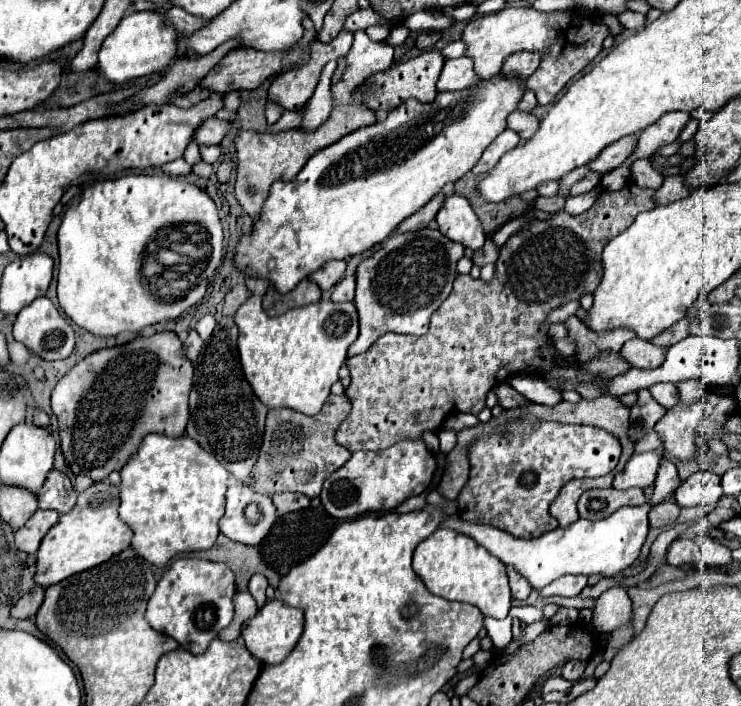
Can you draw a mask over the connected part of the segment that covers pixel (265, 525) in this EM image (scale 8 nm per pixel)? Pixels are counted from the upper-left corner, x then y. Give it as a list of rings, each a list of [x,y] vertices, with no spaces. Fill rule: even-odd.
[[[231,485],[227,491],[227,511],[219,521],[221,533],[243,545],[259,545],[275,523],[271,497],[255,493],[245,485]]]

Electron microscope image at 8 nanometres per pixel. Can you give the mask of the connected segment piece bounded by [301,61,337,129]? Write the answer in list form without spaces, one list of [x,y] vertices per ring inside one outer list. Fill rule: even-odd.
[[[329,61],[319,77],[317,89],[313,93],[313,97],[307,103],[307,111],[305,111],[305,119],[301,123],[303,129],[317,129],[323,121],[327,121],[329,113],[331,113],[331,73],[335,71],[337,61]]]

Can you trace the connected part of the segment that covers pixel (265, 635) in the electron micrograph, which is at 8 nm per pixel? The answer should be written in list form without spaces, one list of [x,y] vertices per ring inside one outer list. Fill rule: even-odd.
[[[273,599],[267,601],[265,607],[261,607],[257,615],[243,625],[241,637],[245,641],[245,647],[255,659],[259,659],[265,665],[277,665],[293,651],[293,647],[301,637],[301,631],[303,631],[303,611],[295,607],[287,607],[283,605],[283,601]]]

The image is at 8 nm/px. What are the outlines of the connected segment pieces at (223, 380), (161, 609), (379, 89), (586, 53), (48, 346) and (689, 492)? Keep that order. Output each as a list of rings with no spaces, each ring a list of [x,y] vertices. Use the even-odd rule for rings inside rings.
[[[223,317],[219,329],[215,329],[205,341],[197,359],[189,397],[189,413],[191,417],[187,423],[187,435],[203,445],[203,449],[213,453],[231,475],[243,481],[249,479],[265,429],[267,407],[257,399],[245,381],[237,351],[237,325],[229,317]]]
[[[183,557],[171,563],[155,593],[147,603],[145,619],[147,623],[169,637],[173,637],[183,649],[191,653],[205,653],[209,643],[225,629],[233,619],[233,595],[235,595],[235,575],[227,565],[213,563],[205,559]],[[187,637],[187,645],[185,645]]]
[[[437,49],[433,51],[425,51],[423,55],[415,57],[415,59],[409,59],[405,63],[397,63],[393,67],[389,67],[387,71],[379,71],[379,73],[373,73],[371,77],[365,79],[363,87],[367,91],[367,95],[363,97],[363,101],[367,101],[367,107],[373,109],[373,111],[391,111],[395,109],[399,103],[407,101],[407,99],[417,99],[421,103],[431,103],[437,95],[437,79],[439,79],[439,73],[441,73],[441,67],[443,67],[443,57]]]
[[[505,7],[497,13],[471,19],[461,35],[461,41],[467,47],[465,55],[473,59],[473,69],[481,79],[499,75],[503,61],[515,51],[545,53],[545,59],[541,61],[537,73],[533,73],[529,79],[529,89],[537,95],[539,105],[547,105],[567,85],[569,79],[573,79],[579,71],[587,67],[589,61],[593,61],[599,55],[601,43],[607,35],[609,29],[599,19],[589,21],[581,15],[567,15],[559,11],[539,13],[531,7]]]
[[[37,297],[29,307],[25,307],[17,315],[17,321],[13,325],[13,337],[15,337],[15,341],[23,343],[35,355],[39,355],[39,357],[43,357],[47,361],[65,359],[65,357],[69,357],[73,353],[73,347],[75,347],[73,327],[69,325],[69,321],[59,313],[59,309],[47,297]]]
[[[701,469],[687,477],[677,487],[677,503],[681,507],[695,507],[695,505],[715,505],[723,495],[721,477],[711,469]]]

